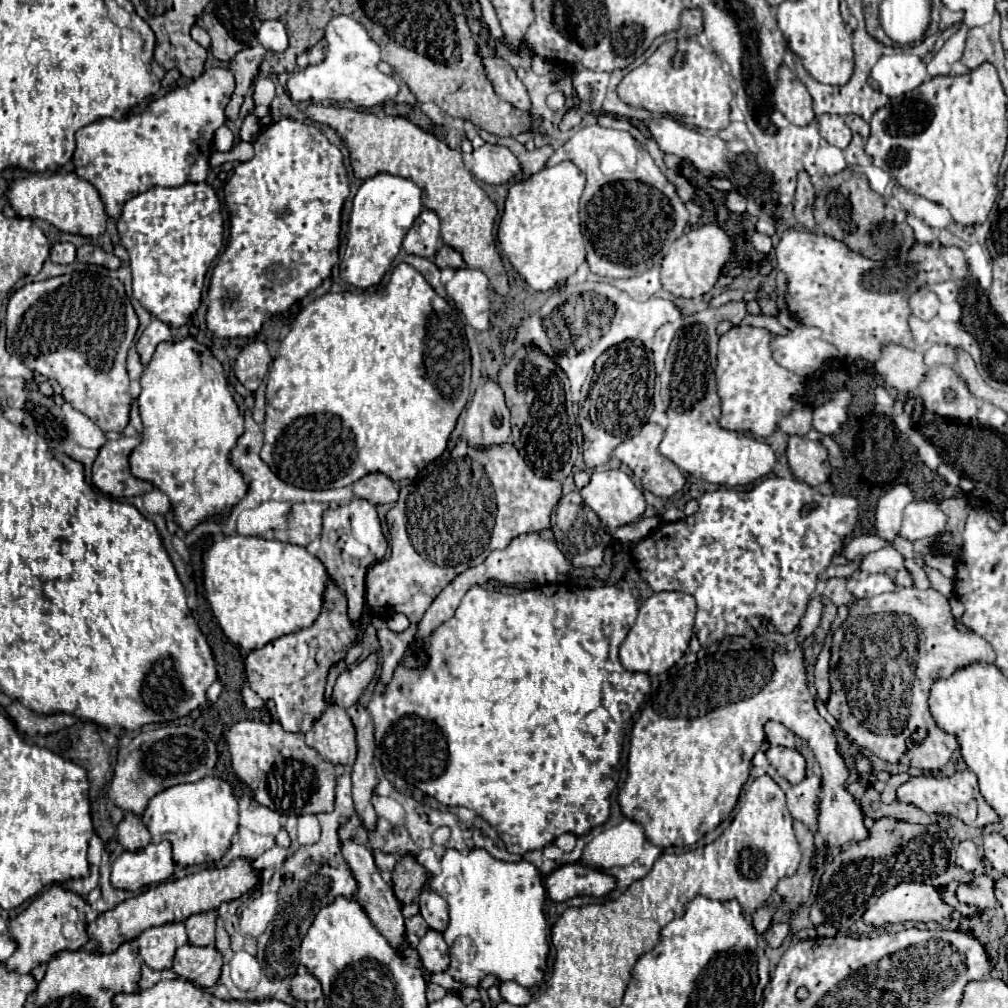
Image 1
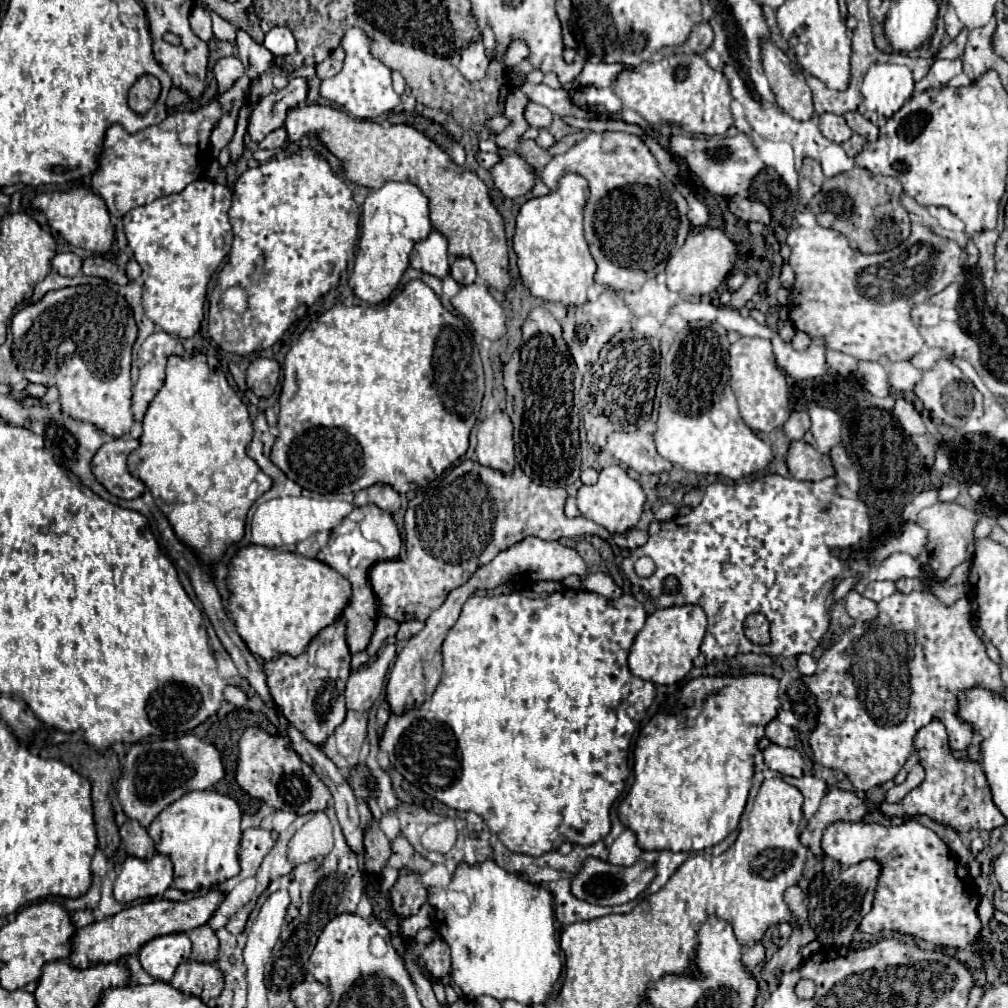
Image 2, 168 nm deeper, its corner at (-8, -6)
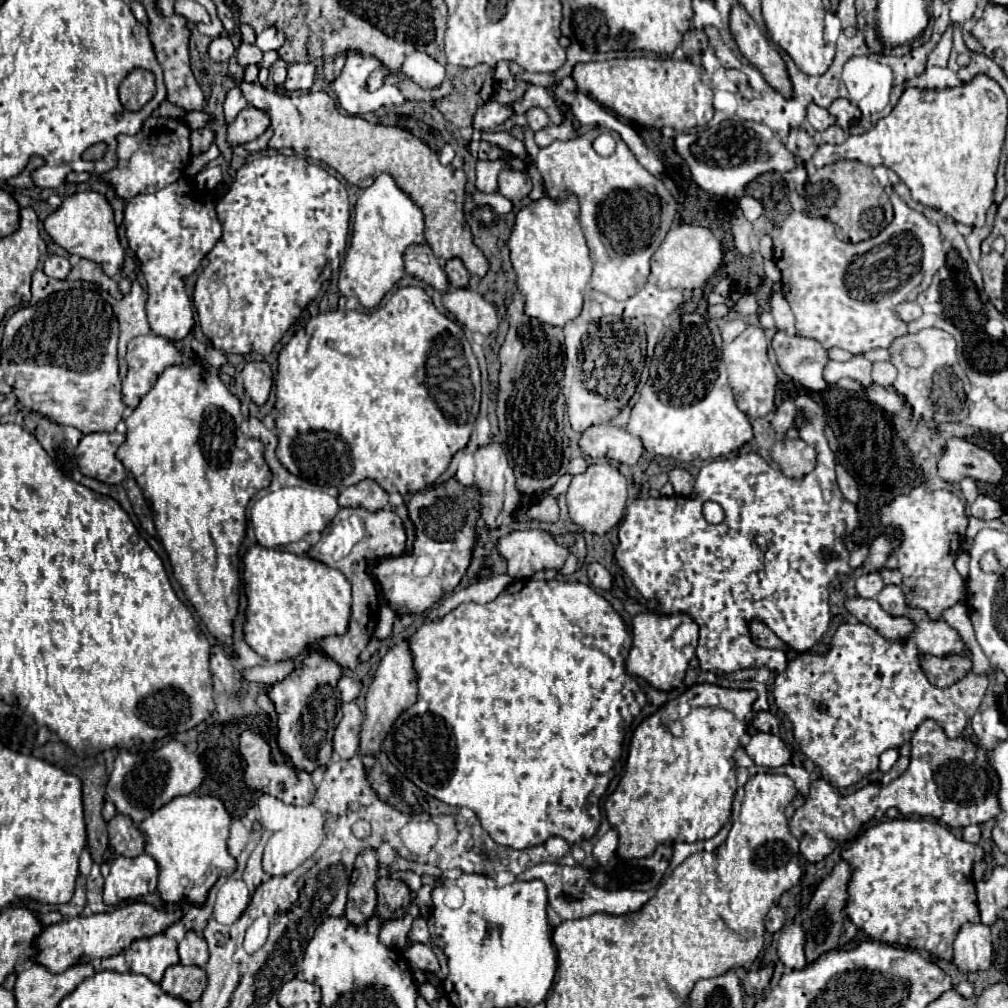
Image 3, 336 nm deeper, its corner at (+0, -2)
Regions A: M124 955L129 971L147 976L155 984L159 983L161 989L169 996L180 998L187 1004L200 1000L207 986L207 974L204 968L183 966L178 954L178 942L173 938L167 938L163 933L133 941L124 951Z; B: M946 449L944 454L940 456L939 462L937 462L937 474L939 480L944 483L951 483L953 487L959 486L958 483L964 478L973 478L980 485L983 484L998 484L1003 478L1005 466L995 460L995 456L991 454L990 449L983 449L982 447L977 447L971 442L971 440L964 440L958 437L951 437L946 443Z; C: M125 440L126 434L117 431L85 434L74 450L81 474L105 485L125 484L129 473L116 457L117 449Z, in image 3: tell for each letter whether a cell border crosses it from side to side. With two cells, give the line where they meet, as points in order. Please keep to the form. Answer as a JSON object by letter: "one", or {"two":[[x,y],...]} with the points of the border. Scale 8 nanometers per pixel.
{"A":{"two":[[180,963],[171,965],[164,972],[159,983]]},"B":"one","C":"one"}

